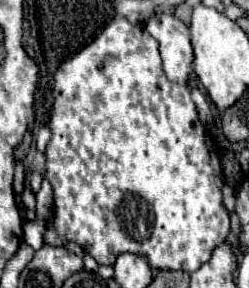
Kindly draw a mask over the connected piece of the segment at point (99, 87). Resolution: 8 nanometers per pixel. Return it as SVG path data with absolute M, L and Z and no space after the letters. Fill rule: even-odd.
M115 18L93 44L83 48L77 56L65 60L57 72L53 82L53 112L49 120L51 128L51 140L47 144L45 156L47 156L47 170L45 178L53 186L53 204L55 214L51 220L51 228L47 230L47 244L51 246L65 246L65 242L77 242L85 252L89 252L99 264L113 264L115 258L123 252L131 252L137 256L143 256L151 268L155 270L181 270L181 272L195 272L201 264L205 264L213 252L215 246L219 246L231 226L229 212L223 206L221 196L221 172L217 172L211 164L211 152L209 152L209 136L205 132L205 126L201 124L195 104L191 100L191 90L187 86L169 82L165 78L165 72L161 68L161 56L159 56L159 44L141 24L131 24L125 18Z

